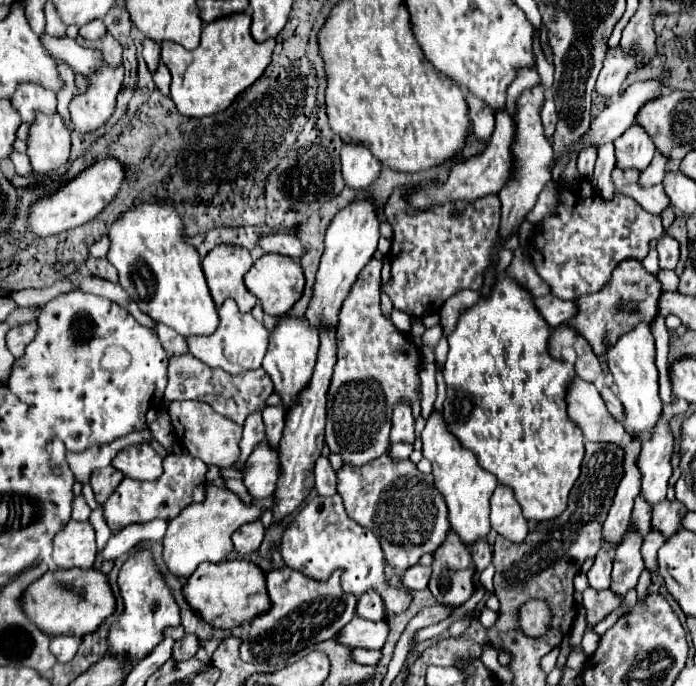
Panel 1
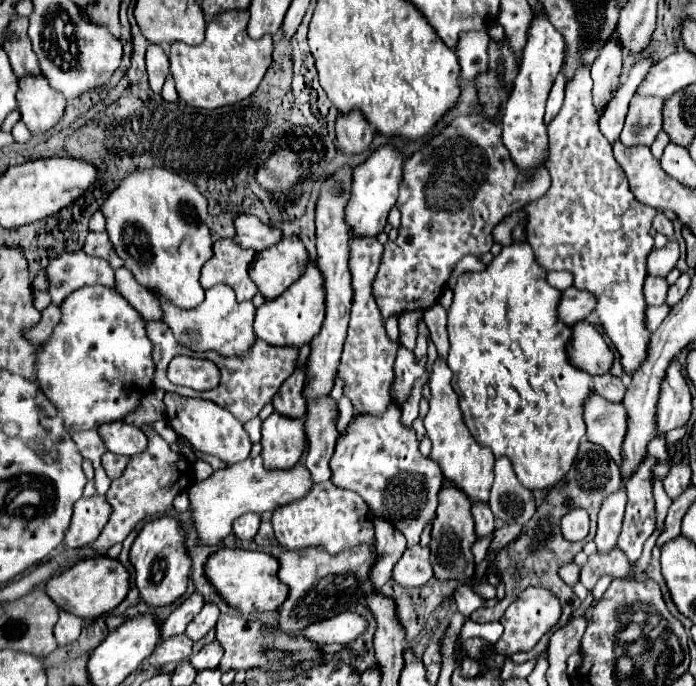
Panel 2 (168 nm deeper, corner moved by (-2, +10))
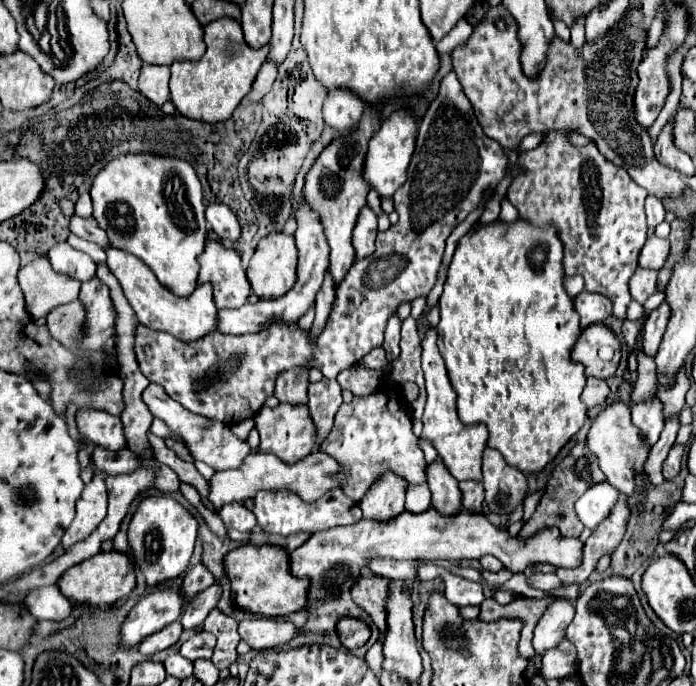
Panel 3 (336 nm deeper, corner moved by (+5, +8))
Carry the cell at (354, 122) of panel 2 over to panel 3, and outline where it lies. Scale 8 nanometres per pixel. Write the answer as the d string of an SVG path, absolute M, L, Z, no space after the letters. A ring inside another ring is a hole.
M329 90L323 104L323 120L339 134L349 132L361 120L365 104L349 90Z

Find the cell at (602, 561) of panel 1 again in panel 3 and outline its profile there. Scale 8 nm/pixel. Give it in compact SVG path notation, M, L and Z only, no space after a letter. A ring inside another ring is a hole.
M601 482L591 486L577 502L575 502L575 510L581 518L581 522L593 530L597 528L597 524L601 524L601 520L605 520L605 516L609 516L613 512L613 506L619 500L619 492L617 488L613 488L609 482Z

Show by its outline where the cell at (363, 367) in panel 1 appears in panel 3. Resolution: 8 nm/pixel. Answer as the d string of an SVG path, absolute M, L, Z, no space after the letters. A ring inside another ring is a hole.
M363 206L353 230L355 260L361 260L375 252L375 236L377 236L377 216L369 210L369 206Z

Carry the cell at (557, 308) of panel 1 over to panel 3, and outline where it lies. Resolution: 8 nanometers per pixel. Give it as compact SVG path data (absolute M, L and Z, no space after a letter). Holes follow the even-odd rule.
M581 292L573 298L575 312L581 316L581 328L587 328L589 324L597 324L603 318L611 316L611 304L605 296Z

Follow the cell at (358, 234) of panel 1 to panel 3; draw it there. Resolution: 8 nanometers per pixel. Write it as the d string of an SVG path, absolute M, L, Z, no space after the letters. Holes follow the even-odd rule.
M393 112L379 128L379 132L371 138L369 150L363 164L363 180L367 180L369 188L377 190L379 198L391 198L397 188L405 182L407 166L411 160L411 154L415 150L415 134L417 134L417 122L409 112Z

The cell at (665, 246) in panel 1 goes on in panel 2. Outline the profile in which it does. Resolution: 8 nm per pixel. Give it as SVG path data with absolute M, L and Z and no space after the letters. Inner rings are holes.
M658 210L656 212L656 218L654 218L654 230L656 232L662 232L662 234L666 234L670 240L674 240L674 226L672 226L672 222L664 216L664 212L662 210Z

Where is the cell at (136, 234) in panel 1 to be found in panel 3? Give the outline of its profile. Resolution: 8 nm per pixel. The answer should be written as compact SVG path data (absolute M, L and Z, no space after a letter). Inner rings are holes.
M123 154L109 162L93 180L91 186L93 198L93 218L107 232L109 242L145 262L157 280L165 284L175 296L189 296L197 286L199 256L205 250L207 222L205 222L205 202L201 192L201 182L193 166L179 158L169 156L151 156L151 154Z

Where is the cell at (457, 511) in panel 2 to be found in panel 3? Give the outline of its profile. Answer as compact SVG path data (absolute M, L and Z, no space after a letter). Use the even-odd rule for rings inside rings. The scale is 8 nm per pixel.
M435 460L427 466L427 486L433 494L431 504L433 508L437 508L437 512L445 512L445 516L455 516L463 510L459 484L457 480L453 480L453 476L449 476L449 472L445 472L441 460Z

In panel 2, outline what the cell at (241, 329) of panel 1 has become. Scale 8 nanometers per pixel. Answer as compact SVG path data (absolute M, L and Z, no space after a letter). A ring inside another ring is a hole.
M224 284L212 286L206 292L206 300L192 310L182 310L182 308L174 306L170 300L162 298L158 292L154 292L154 294L160 300L162 320L170 326L176 340L190 350L216 350L218 354L232 356L232 354L244 354L244 350L248 350L248 346L256 340L254 330L252 330L252 314L256 310L254 304L236 302L232 288L228 288Z

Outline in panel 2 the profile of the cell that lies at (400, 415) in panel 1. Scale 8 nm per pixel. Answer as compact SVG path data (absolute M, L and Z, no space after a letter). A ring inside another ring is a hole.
M400 346L396 352L396 362L394 362L394 392L392 392L392 400L396 400L396 404L400 406L400 402L404 402L404 398L408 398L408 390L412 390L412 382L416 378L420 378L420 374L425 372L427 363L427 355L421 359L421 362L414 362L414 354Z

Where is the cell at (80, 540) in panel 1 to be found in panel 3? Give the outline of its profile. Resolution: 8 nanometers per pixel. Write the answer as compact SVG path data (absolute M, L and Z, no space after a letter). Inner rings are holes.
M95 474L93 480L85 484L83 494L77 500L75 508L77 514L61 540L65 550L75 542L85 540L85 536L89 536L97 528L97 524L107 516L107 490L101 474Z

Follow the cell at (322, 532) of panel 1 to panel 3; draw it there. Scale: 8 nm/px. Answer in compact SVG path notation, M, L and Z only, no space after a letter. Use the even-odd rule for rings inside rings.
M333 488L329 490L325 496L321 496L319 500L307 504L303 502L297 494L281 490L281 492L257 492L255 500L253 500L253 512L257 516L257 522L261 526L261 530L269 532L269 534L279 534L279 536L289 536L289 534L313 534L319 530L329 530L333 526L347 526L347 524L355 524L357 520L361 520L361 508L357 502L349 500L341 488Z

